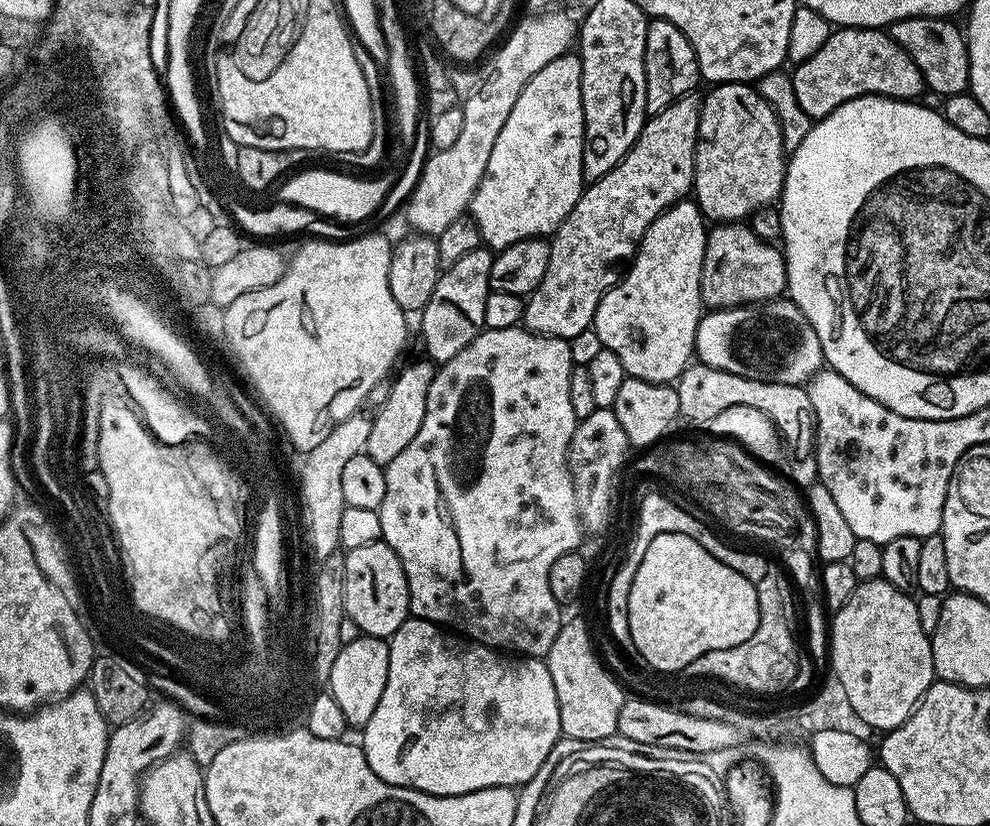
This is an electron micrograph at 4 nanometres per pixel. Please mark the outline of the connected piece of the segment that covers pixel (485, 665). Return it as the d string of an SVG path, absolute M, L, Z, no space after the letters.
M409 618L398 626L398 630L388 640L390 654L390 670L386 678L386 690L382 690L382 698L378 698L378 710L370 714L368 723L363 725L364 740L362 747L370 770L391 784L403 788L416 788L420 792L429 792L432 796L457 796L474 790L482 790L490 786L506 786L519 789L534 774L538 774L538 766L546 762L555 744L562 738L560 731L560 711L558 710L558 694L554 694L554 678L550 678L550 670L543 659L519 654L505 654L495 648L478 644L451 630L445 630L439 624L429 620Z

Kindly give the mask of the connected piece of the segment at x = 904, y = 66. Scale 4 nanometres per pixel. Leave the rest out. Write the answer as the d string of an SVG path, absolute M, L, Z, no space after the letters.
M837 27L829 31L821 48L810 58L797 63L790 75L798 106L802 106L813 121L830 115L842 106L842 102L850 102L859 96L889 96L895 100L915 101L926 92L922 74L918 66L914 66L914 58L910 58L887 31L879 28Z

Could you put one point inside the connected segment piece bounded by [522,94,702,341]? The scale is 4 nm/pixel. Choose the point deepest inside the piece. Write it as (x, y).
(611, 216)

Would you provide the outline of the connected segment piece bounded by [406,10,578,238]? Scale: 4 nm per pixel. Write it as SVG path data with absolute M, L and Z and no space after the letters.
M551 10L543 14L526 15L525 20L512 33L509 31L503 37L504 45L502 40L499 47L491 53L493 56L487 61L491 67L490 78L462 104L462 134L458 134L454 146L446 146L446 150L435 150L429 160L423 161L420 177L416 179L412 195L406 201L408 224L412 227L409 229L421 236L435 238L442 234L442 230L446 230L446 226L450 226L450 222L454 222L454 218L469 211L478 190L478 182L482 182L486 162L490 162L494 142L498 142L498 134L502 134L502 126L506 126L506 118L510 118L510 110L514 110L518 94L522 94L526 82L530 82L530 78L534 78L534 74L542 70L542 66L565 55L571 49L568 47L571 44L573 47L577 39L577 21L572 21L566 12Z

